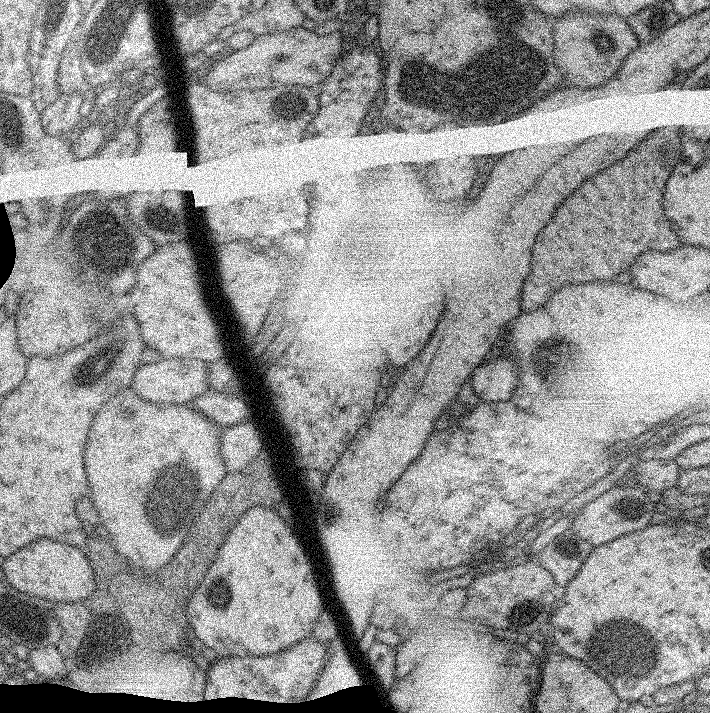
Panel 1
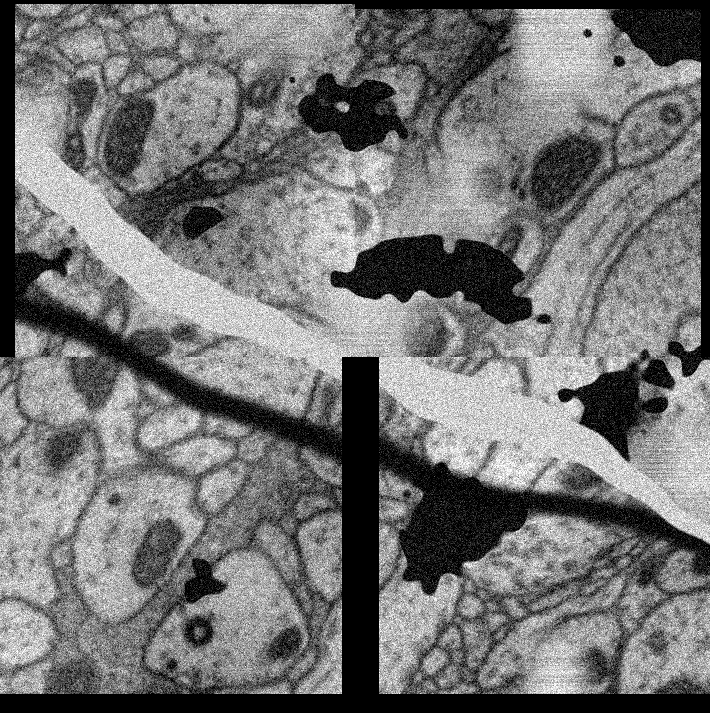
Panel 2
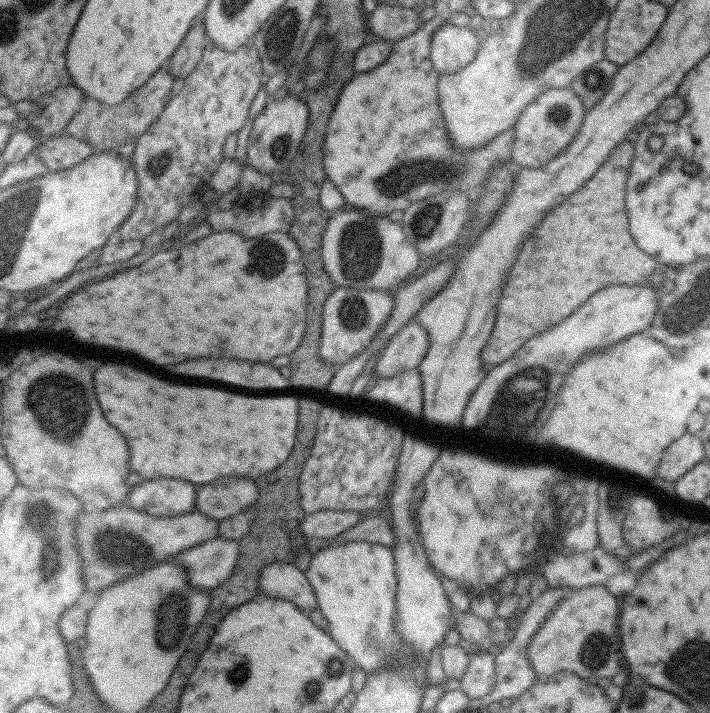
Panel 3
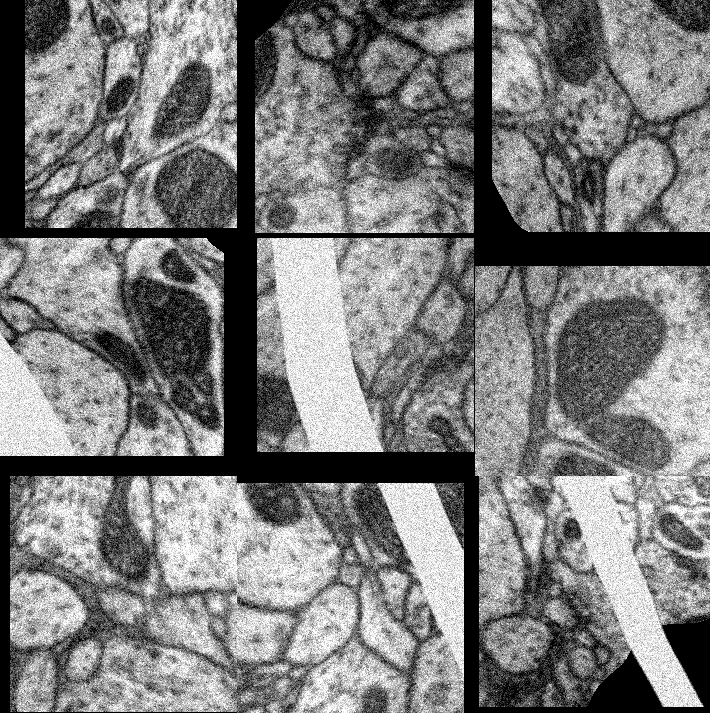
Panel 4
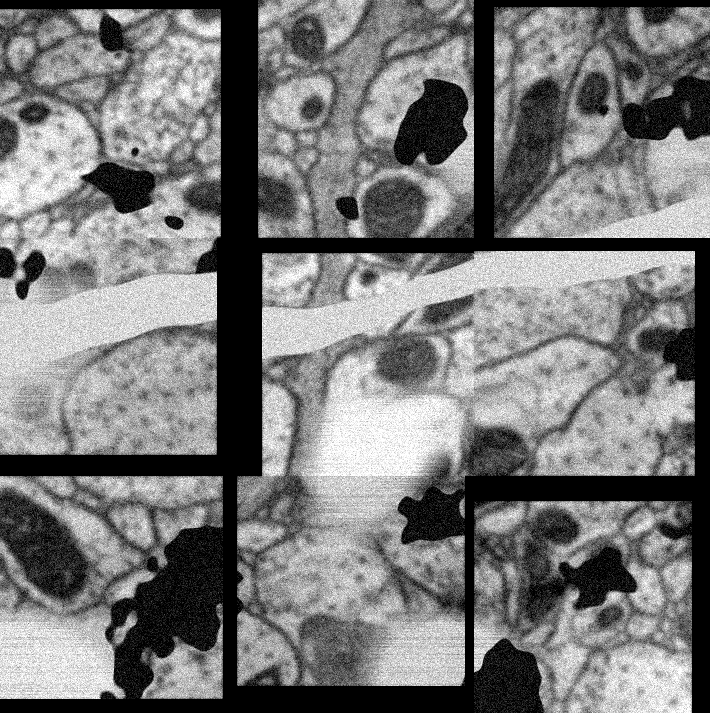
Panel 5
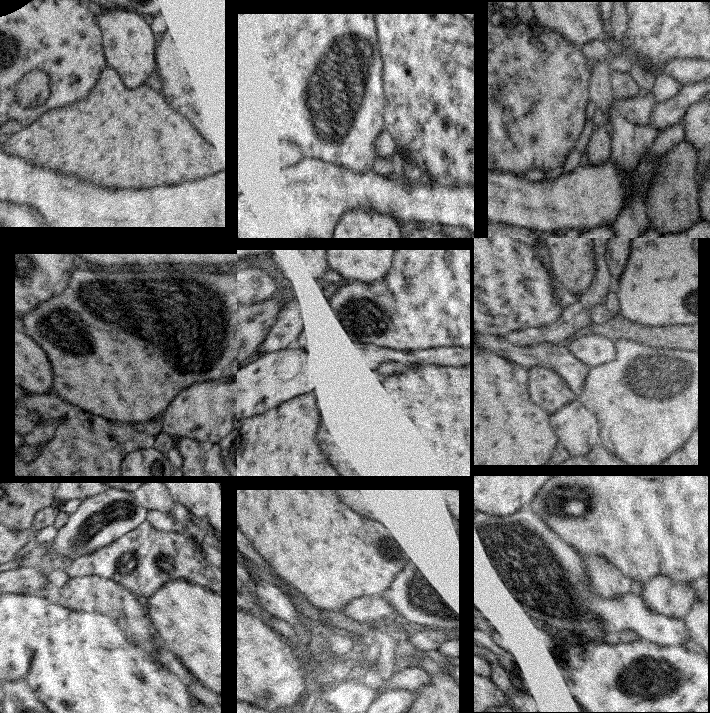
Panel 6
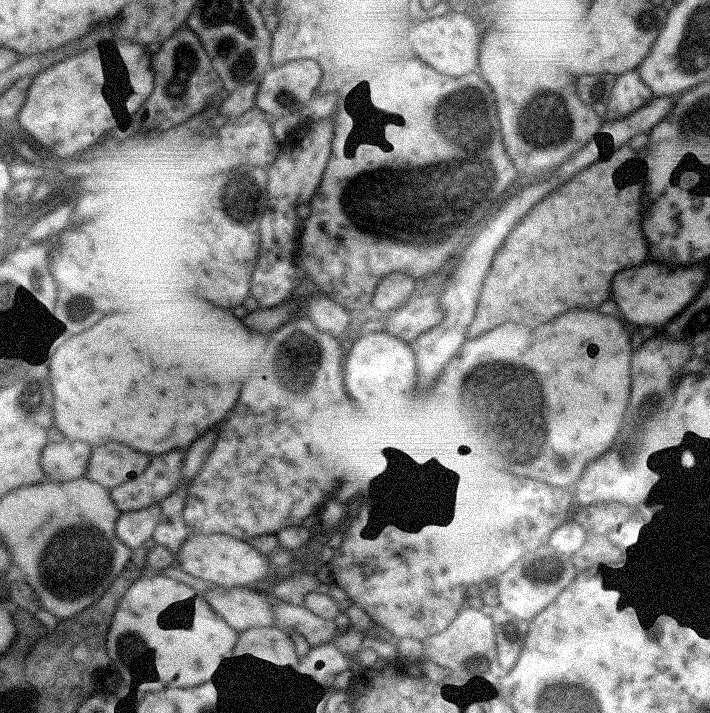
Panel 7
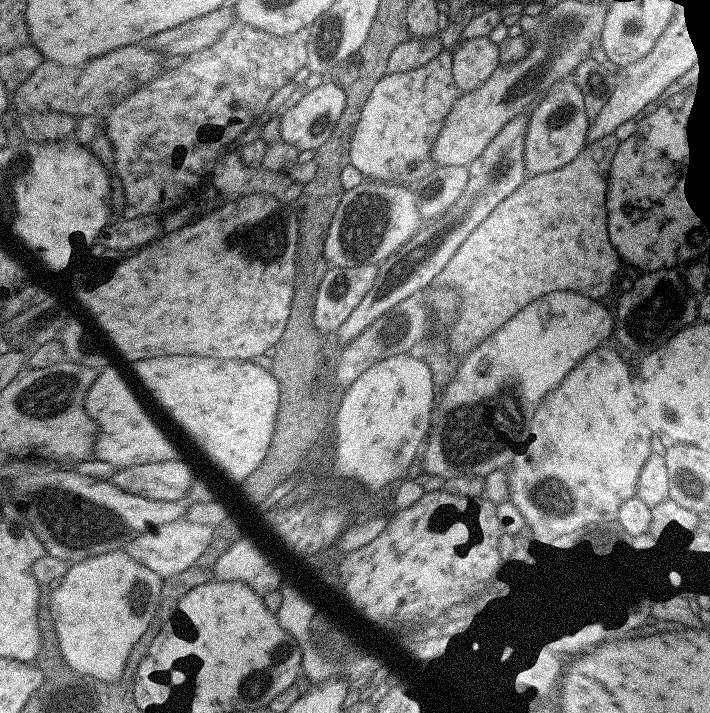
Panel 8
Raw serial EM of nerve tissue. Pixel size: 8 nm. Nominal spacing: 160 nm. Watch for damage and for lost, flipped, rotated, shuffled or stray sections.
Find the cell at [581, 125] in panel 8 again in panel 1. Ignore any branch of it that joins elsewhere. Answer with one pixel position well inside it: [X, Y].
[589, 44]

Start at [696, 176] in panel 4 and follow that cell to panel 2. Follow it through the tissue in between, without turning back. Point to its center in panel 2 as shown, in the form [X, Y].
[667, 264]

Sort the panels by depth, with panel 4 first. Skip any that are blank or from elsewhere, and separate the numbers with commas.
4, 7, 6, 1, 2, 3, 8, 5

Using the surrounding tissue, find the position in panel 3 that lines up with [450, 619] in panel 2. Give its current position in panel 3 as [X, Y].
[447, 639]

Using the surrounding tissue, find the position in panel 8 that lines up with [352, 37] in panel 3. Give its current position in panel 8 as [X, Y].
[393, 36]

